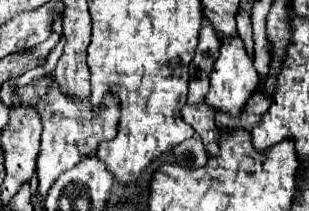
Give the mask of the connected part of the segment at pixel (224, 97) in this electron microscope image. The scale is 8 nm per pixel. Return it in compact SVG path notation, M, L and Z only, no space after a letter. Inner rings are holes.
M225 37L221 39L221 55L215 61L215 67L209 75L211 79L211 89L205 97L205 103L211 105L215 111L225 111L229 115L239 115L241 109L245 107L247 99L257 91L259 85L259 75L253 67L253 59L247 55L243 41L237 37Z

